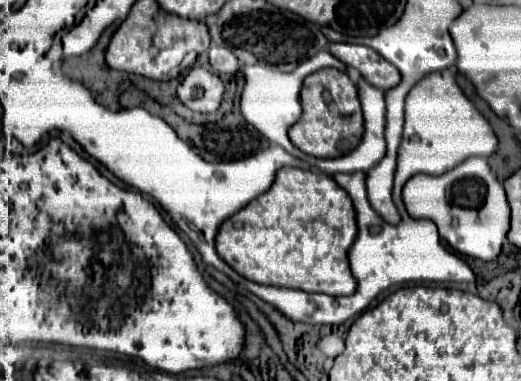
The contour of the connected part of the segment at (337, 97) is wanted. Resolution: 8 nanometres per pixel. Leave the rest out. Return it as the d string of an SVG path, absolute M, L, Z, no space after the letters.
M322 69L310 73L300 89L302 117L288 131L290 141L306 155L312 157L342 157L350 153L362 137L364 119L358 101L358 89L344 71Z

